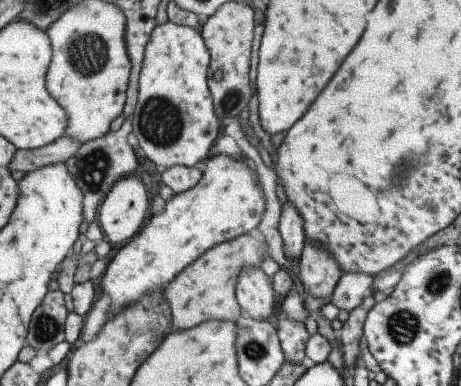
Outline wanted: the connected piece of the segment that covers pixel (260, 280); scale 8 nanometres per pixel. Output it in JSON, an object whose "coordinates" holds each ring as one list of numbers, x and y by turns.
{"coordinates":[[245,267,237,280,236,300,245,316,267,319,275,311,277,301,272,279,260,268]]}

